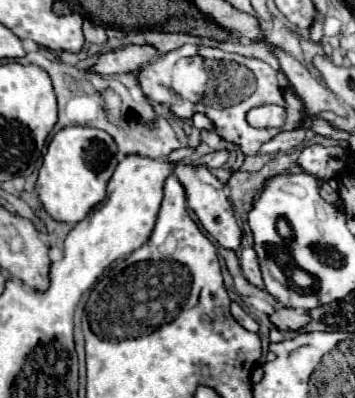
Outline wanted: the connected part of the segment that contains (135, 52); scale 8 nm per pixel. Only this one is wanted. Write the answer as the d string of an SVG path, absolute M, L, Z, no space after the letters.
M129 45L119 51L111 51L105 55L99 55L97 63L89 69L91 73L101 75L119 75L119 73L133 73L145 63L149 63L155 57L155 49L149 45Z

